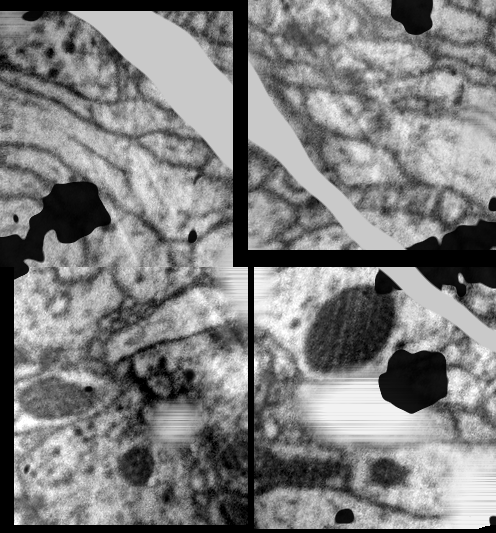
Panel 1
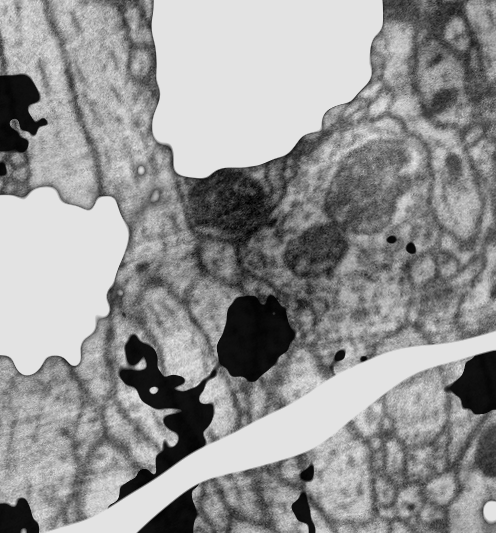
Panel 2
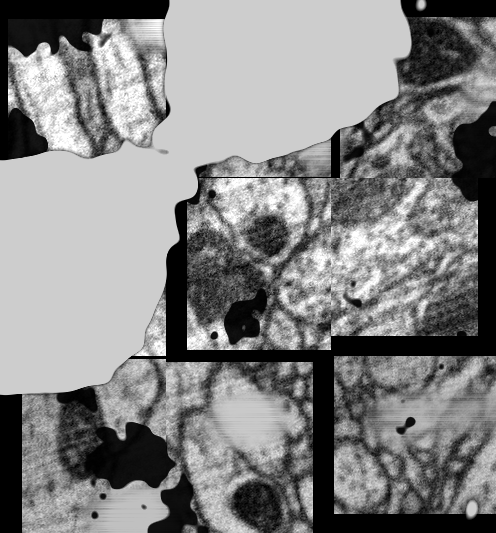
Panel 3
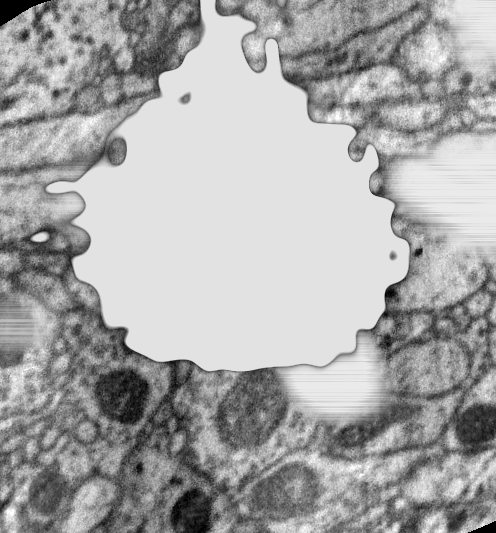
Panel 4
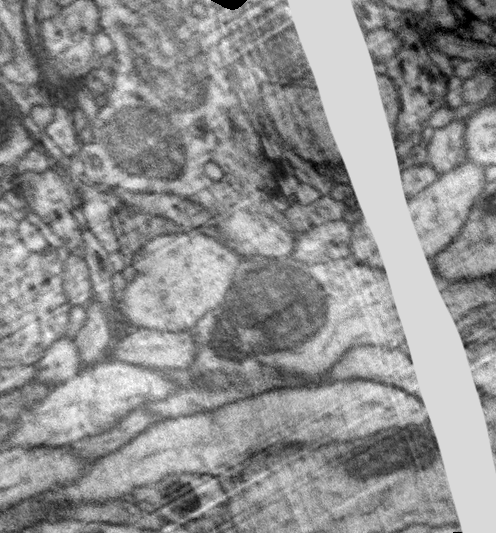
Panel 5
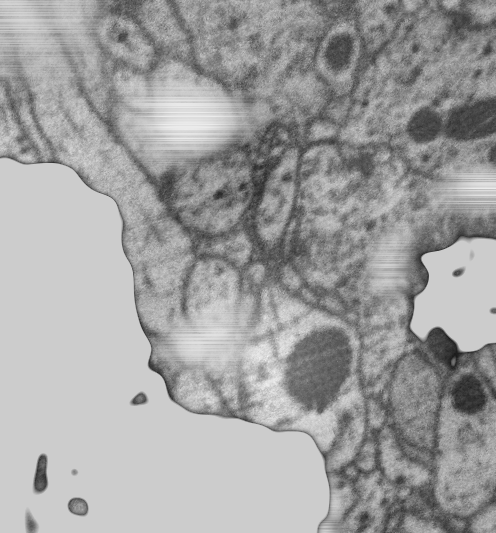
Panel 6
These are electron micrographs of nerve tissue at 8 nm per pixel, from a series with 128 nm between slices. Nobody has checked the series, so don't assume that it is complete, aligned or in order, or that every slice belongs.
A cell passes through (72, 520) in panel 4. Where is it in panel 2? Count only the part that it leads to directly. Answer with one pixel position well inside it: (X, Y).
(458, 205)

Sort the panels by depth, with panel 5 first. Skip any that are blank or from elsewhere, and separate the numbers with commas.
5, 3, 2, 4, 6, 1

